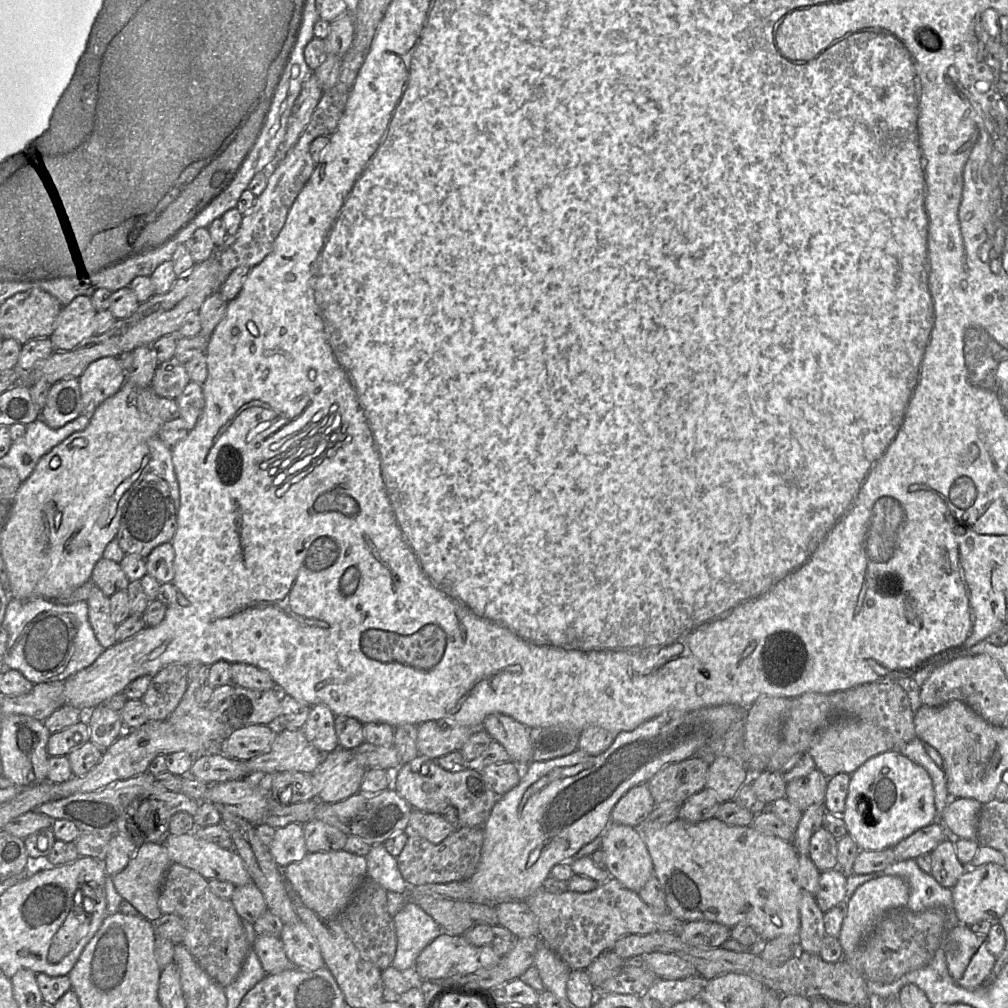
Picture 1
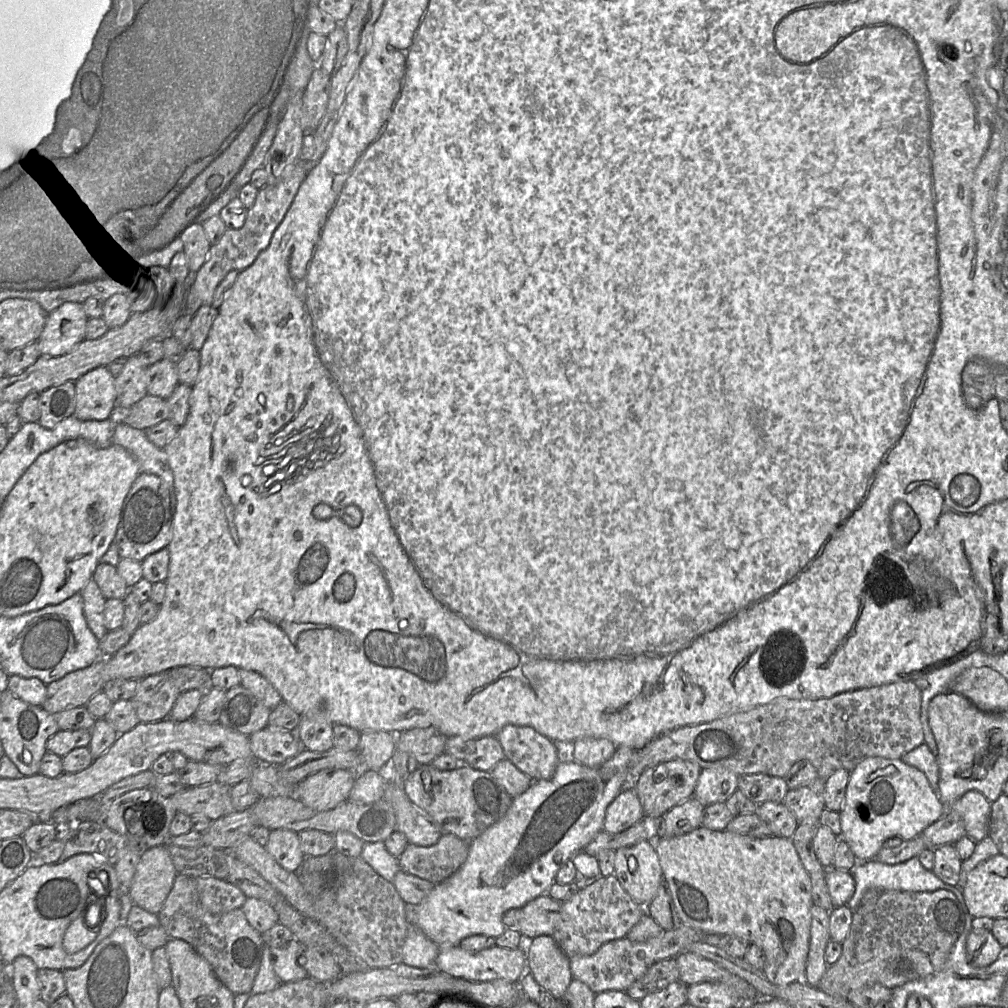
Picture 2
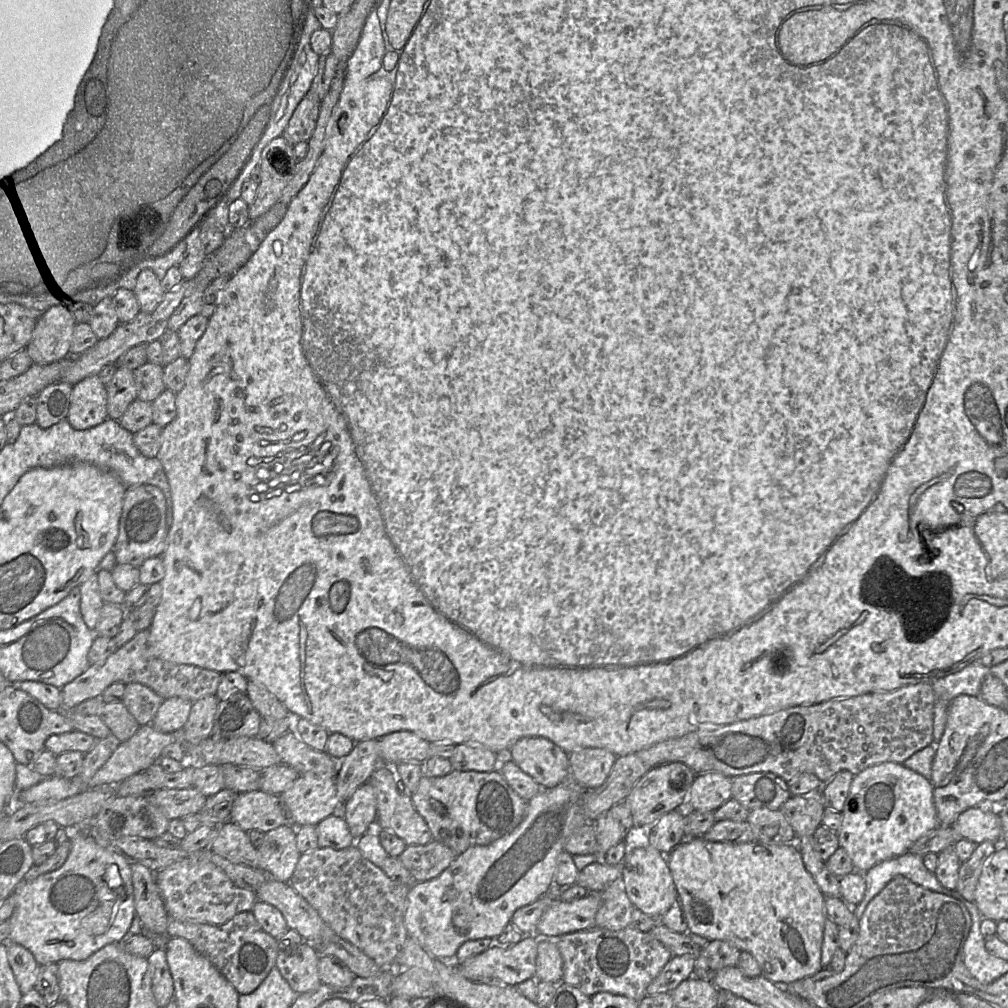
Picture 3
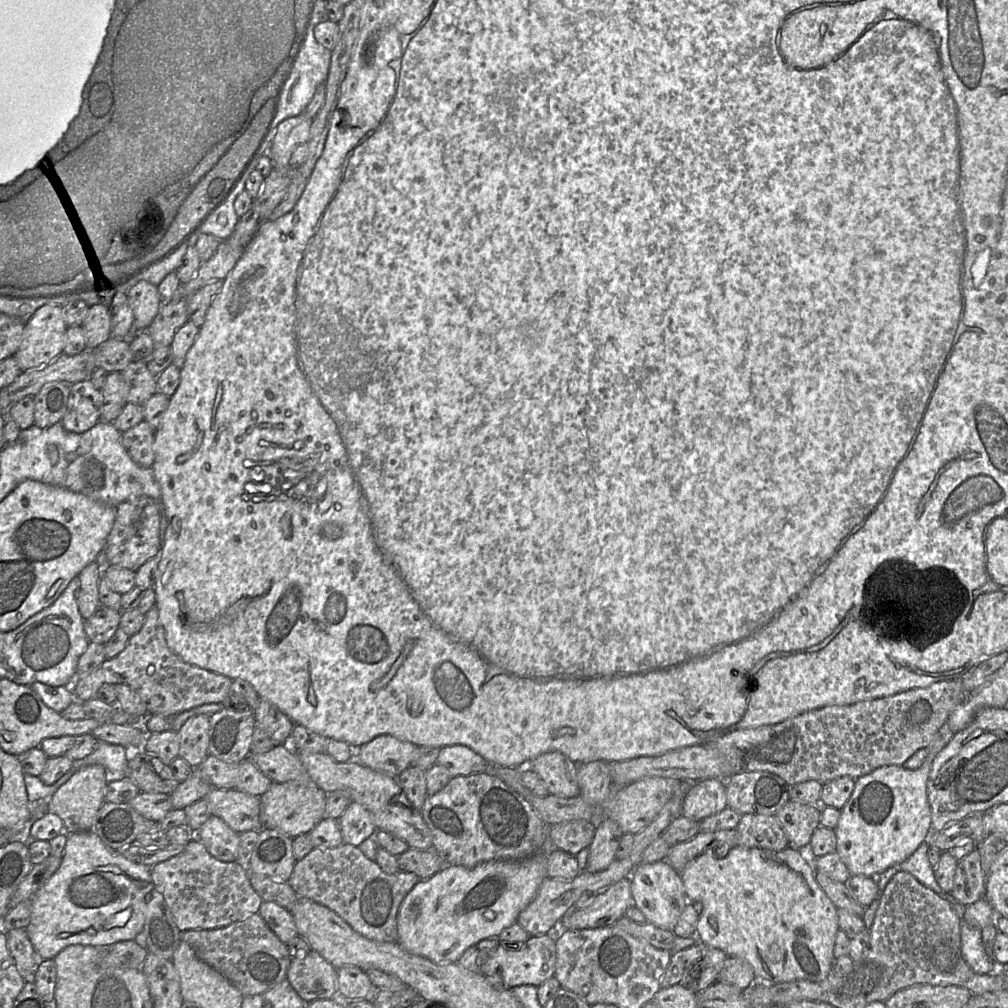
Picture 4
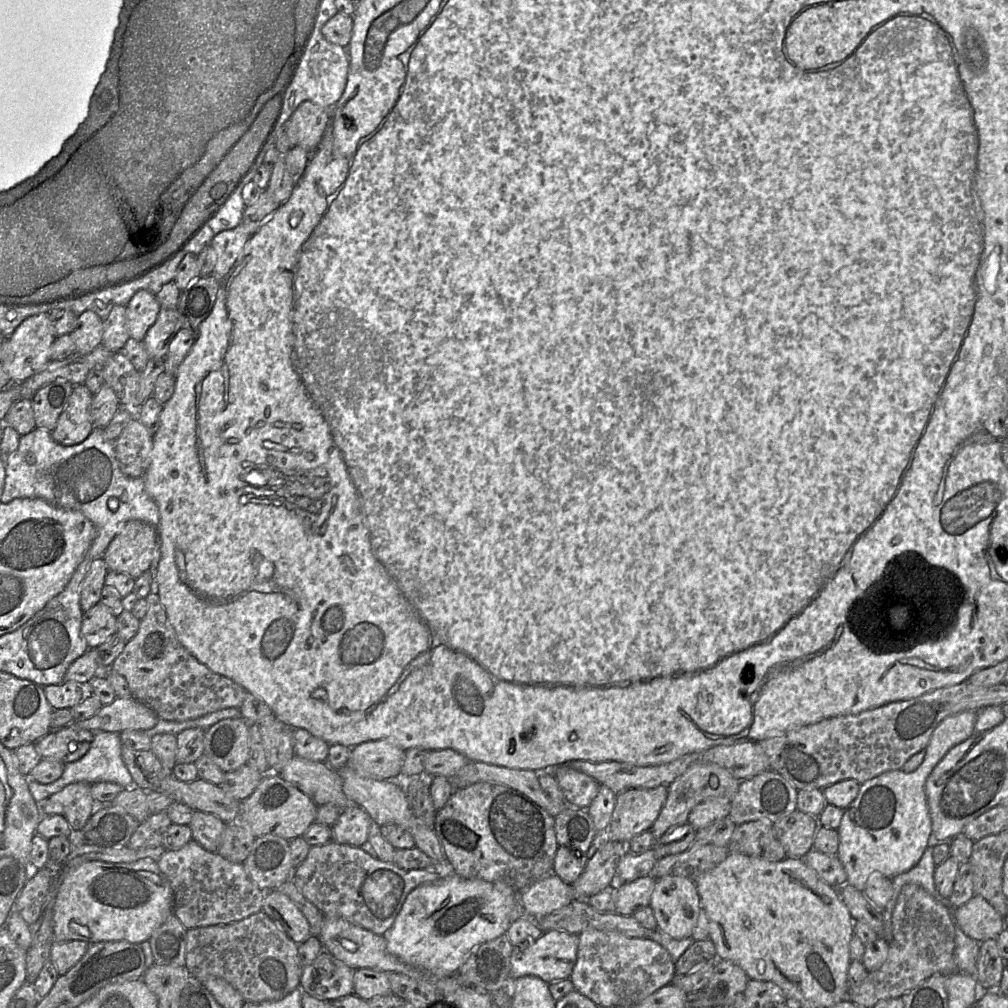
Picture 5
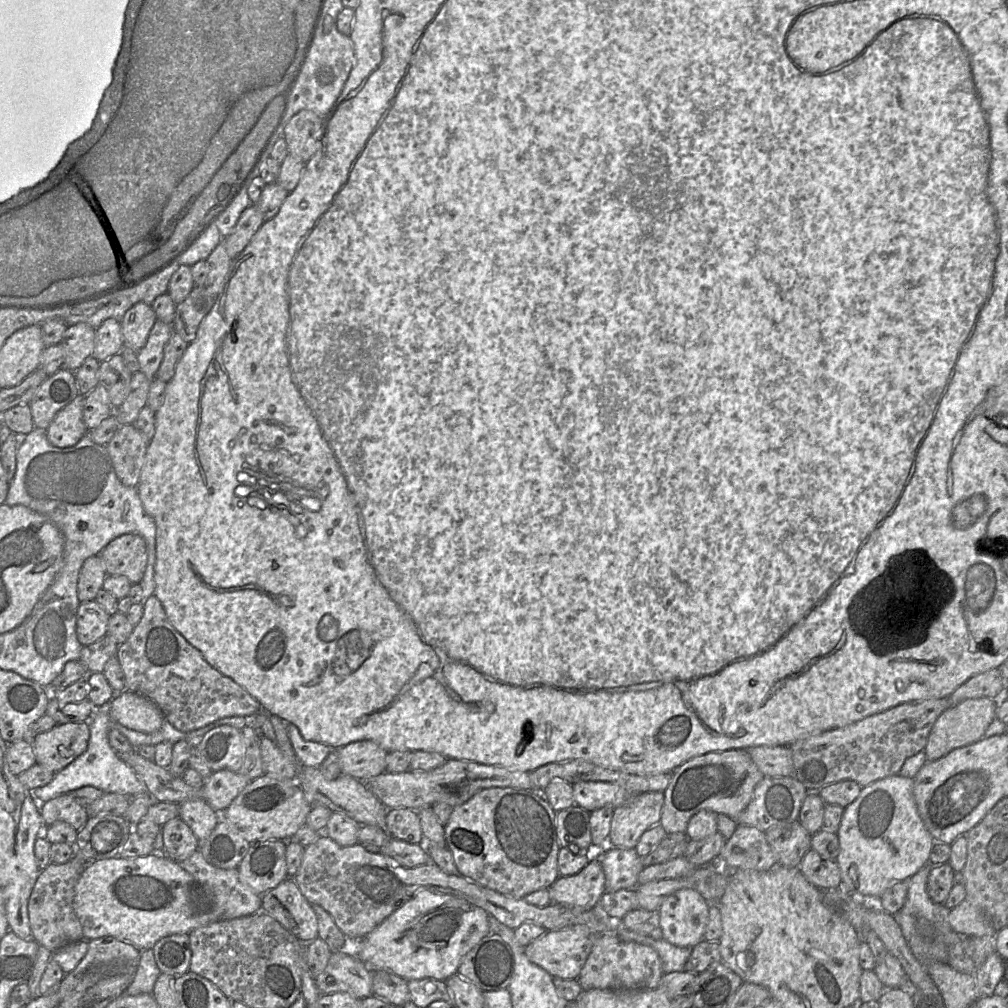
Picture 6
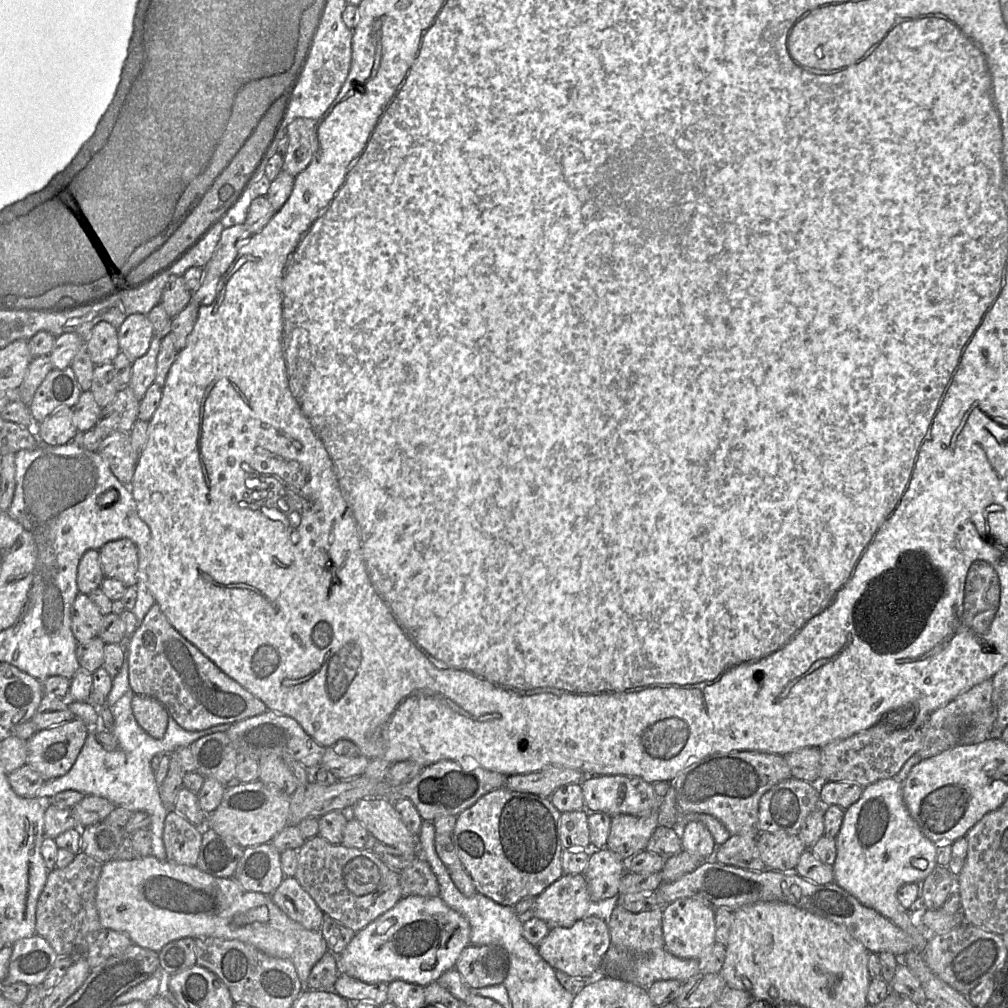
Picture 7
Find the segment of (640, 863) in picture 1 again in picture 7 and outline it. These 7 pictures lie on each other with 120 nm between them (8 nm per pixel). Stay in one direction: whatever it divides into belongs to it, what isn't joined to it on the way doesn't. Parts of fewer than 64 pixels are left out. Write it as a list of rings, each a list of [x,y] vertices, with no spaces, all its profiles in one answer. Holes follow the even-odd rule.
[[[679,898],[664,905],[662,916],[664,948],[680,959],[698,959],[715,943],[715,910],[695,898]]]

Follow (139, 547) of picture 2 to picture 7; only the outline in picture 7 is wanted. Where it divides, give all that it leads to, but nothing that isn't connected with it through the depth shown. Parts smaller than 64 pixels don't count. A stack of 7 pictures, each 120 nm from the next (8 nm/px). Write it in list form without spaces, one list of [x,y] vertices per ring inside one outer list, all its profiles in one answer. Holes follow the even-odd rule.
[[[128,538],[109,541],[99,550],[100,564],[106,577],[121,581],[126,588],[137,583],[138,549]]]

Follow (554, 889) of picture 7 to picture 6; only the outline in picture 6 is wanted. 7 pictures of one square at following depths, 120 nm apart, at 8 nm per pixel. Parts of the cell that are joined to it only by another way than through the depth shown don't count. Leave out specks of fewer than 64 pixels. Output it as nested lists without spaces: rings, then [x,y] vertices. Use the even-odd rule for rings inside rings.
[[[595,856],[580,872],[571,876],[559,876],[548,888],[552,904],[568,904],[586,910],[594,908],[606,892],[605,873]]]

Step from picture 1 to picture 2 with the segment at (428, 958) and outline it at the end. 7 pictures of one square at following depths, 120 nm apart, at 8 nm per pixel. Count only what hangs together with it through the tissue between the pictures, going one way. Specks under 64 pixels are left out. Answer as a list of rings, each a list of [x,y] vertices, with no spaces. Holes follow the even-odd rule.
[[[457,945],[441,947],[435,959],[434,967],[451,976],[468,981],[486,982],[505,980],[518,983],[522,975],[527,971],[527,958],[526,953],[521,948],[508,949],[493,945],[487,949],[470,952]]]

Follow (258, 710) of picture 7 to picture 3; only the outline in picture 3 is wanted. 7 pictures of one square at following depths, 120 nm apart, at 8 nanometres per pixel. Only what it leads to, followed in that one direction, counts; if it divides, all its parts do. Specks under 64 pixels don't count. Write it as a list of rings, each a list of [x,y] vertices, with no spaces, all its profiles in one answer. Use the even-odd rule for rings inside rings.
[[[149,628],[138,631],[130,641],[117,648],[105,661],[90,665],[82,674],[65,684],[61,688],[63,711],[71,711],[85,700],[100,697],[103,691],[115,682],[142,684],[153,690],[163,700],[180,697],[194,703],[205,696],[216,695],[221,680],[219,672],[149,657],[147,656],[148,637]]]

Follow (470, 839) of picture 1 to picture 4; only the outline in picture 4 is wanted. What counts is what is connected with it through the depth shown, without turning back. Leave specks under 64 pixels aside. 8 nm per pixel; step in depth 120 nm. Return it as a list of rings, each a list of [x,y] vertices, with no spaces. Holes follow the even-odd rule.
[[[409,848],[397,856],[400,871],[412,872],[421,880],[428,879],[439,872],[445,861],[434,849],[420,850]]]

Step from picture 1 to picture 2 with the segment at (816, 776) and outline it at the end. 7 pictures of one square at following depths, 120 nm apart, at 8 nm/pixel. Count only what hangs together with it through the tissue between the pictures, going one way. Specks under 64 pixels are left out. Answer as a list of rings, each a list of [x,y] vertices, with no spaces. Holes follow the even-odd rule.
[[[818,777],[809,785],[789,789],[782,802],[799,823],[818,821],[825,808],[825,780]]]

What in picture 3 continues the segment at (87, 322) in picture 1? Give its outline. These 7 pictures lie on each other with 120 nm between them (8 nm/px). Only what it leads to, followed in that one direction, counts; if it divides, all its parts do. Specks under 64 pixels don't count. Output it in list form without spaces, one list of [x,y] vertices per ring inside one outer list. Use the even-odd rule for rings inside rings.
[[[51,307],[37,319],[26,346],[32,363],[46,365],[70,354],[75,320],[68,308]]]

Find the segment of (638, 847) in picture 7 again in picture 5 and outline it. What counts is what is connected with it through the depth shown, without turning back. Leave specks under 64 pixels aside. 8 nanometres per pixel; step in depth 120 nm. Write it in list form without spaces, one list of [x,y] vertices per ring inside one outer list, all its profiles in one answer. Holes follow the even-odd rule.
[[[668,787],[628,789],[617,794],[612,818],[606,830],[608,839],[626,844],[653,826],[666,801]]]

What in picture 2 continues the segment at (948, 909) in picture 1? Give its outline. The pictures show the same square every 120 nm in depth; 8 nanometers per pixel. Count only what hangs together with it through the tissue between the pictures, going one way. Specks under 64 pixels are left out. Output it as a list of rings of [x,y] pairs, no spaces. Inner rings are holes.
[[[913,857],[906,862],[888,865],[872,859],[866,862],[858,862],[852,871],[849,871],[855,881],[855,891],[847,906],[854,911],[861,905],[863,894],[868,889],[881,891],[910,891],[910,892],[933,892],[936,890],[948,890],[953,892],[960,903],[964,903],[962,889],[942,882],[933,871],[926,870],[918,857]]]

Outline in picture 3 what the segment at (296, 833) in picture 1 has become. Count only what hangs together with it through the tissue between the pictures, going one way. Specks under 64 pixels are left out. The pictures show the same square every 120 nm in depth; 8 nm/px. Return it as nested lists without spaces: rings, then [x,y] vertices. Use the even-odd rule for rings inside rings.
[[[283,825],[266,832],[257,851],[258,869],[276,881],[289,883],[301,856],[296,846],[295,827]]]

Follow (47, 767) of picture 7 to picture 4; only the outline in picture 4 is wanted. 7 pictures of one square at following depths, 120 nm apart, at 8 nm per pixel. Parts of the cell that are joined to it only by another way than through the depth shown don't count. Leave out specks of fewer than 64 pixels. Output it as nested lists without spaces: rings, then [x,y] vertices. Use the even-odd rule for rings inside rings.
[[[86,733],[77,736],[48,738],[41,742],[39,748],[48,758],[64,756],[72,761],[78,761],[90,755],[98,743],[99,741],[92,733]]]

